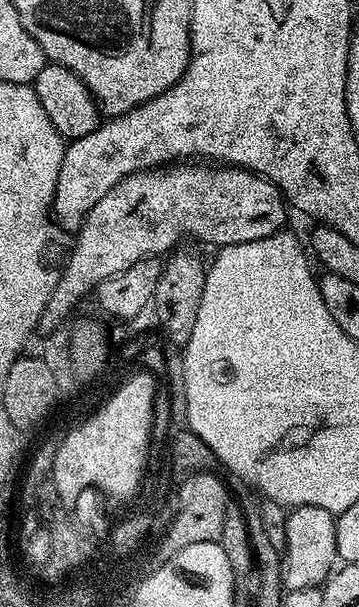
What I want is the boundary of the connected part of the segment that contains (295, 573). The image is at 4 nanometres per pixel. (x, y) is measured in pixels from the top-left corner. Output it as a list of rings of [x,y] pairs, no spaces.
[[[298,506],[289,514],[292,515],[284,522],[284,546],[282,542],[282,557],[280,559],[284,589],[290,591],[298,588],[323,587],[338,562],[336,556],[336,518],[330,512],[326,512],[326,508],[314,508],[313,506]]]

